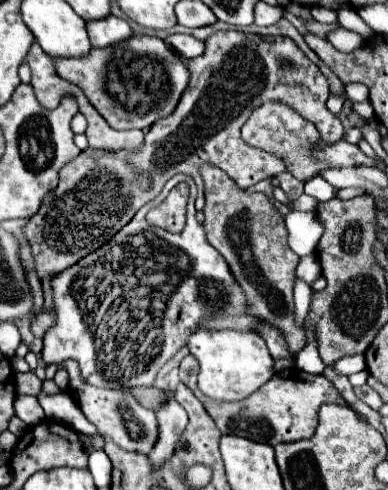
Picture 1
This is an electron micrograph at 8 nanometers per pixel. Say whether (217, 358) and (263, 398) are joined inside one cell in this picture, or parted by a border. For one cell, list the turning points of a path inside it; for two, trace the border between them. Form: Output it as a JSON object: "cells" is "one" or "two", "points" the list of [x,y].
{"cells":"two","points":[[225,402],[238,402],[246,399],[254,391],[260,389],[264,383],[270,381],[275,372]]}

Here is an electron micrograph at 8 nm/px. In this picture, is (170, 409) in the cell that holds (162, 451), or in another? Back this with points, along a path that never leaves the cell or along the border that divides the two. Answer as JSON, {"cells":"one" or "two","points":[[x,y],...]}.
{"cells":"one","points":[[167,430]]}

